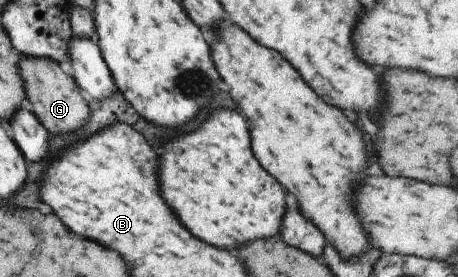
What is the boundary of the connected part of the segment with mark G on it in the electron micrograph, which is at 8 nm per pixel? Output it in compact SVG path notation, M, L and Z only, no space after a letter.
M23 57L19 62L19 77L23 79L25 98L31 105L31 113L51 135L71 133L83 129L89 121L87 98L66 69L51 59Z

